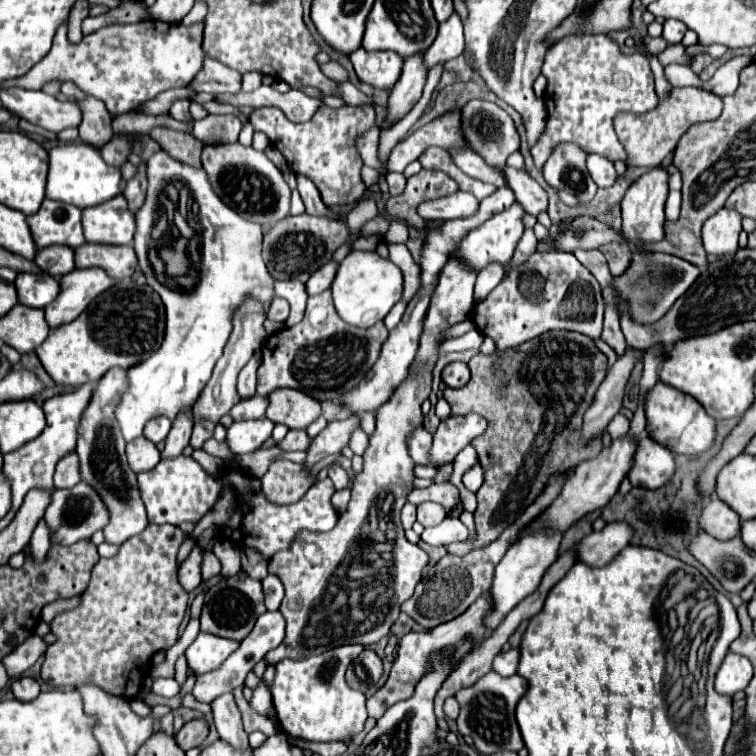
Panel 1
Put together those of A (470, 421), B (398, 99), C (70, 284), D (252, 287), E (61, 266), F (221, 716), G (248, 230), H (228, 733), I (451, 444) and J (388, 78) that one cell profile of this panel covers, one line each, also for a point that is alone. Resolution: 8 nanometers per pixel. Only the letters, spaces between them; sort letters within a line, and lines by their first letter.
A I
B
C
D G
E
F H
J

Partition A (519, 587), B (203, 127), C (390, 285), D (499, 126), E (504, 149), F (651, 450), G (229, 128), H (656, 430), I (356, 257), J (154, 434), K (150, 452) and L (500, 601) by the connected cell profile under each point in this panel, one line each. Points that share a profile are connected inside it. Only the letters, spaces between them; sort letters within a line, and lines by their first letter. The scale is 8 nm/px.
A L
B G
C I
D E
F
H
J
K

